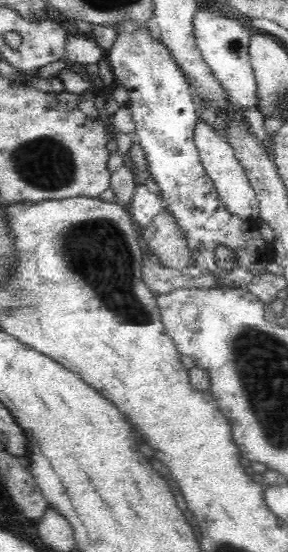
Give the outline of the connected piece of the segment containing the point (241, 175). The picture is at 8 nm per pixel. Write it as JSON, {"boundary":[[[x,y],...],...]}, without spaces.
{"boundary":[[[201,121],[194,132],[196,145],[200,152],[201,163],[206,169],[206,173],[212,178],[219,199],[225,204],[228,212],[238,216],[242,220],[256,220],[260,217],[259,200],[252,189],[248,176],[241,164],[236,161],[233,149],[226,142],[220,132],[216,132],[213,127]]]}

